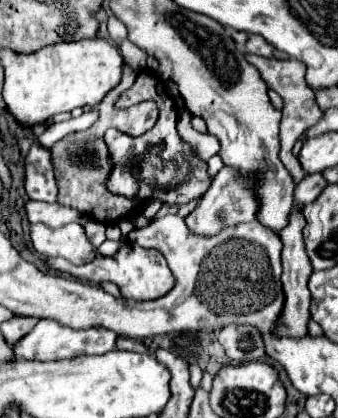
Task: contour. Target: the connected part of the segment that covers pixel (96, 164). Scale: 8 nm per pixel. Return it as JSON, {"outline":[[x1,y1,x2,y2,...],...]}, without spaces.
{"outline":[[99,114,99,120,91,128,69,134,59,142,55,142,51,148,51,160,59,182,59,198,57,198,59,204,75,208,77,212,101,224,117,224,121,218,131,218,139,214,145,202,141,202,141,198,125,198,121,194,113,194,107,188,107,180,113,170,107,144,103,140,107,128,111,128,111,120,107,120,107,114]]}

